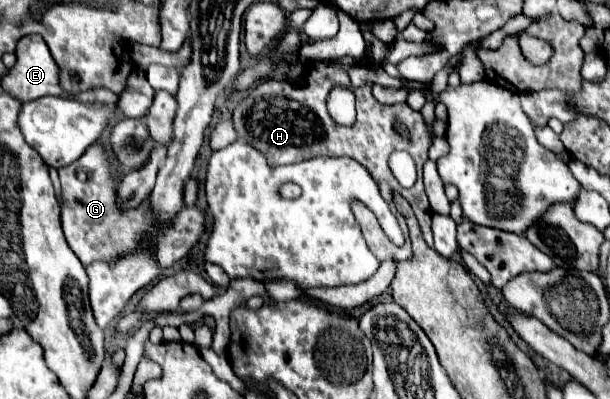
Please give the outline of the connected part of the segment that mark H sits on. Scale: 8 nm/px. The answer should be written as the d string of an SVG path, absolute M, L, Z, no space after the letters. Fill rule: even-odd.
M339 60L339 62L311 62L311 66L307 68L305 74L305 86L303 88L293 88L289 82L279 82L275 78L263 80L257 84L257 88L235 108L233 112L233 126L237 130L237 134L251 144L253 148L257 148L271 166L279 166L279 164L293 164L293 162L301 162L313 156L349 156L355 158L357 162L361 162L363 166L367 166L367 170L371 170L373 178L379 182L383 196L387 200L387 204L391 204L391 212L397 216L399 225L401 226L405 243L403 248L393 246L381 232L375 216L361 202L354 200L351 209L355 215L356 221L361 228L361 234L367 242L367 248L377 256L377 260L411 260L411 240L409 238L409 230L405 218L397 212L395 208L395 194L401 194L413 208L417 220L419 220L419 228L423 232L423 240L433 246L433 236L431 236L431 208L429 208L429 200L423 188L423 164L427 162L427 150L431 146L431 138L427 134L427 126L425 120L421 116L421 112L411 110L405 102L403 104L393 104L393 106L383 106L379 104L373 96L371 96L371 86L363 86L363 88L353 88L349 84L347 72L345 68L353 66L351 60ZM335 86L345 86L351 88L355 98L357 98L357 120L351 126L341 126L337 124L329 112L327 112L327 96L331 92L331 88ZM395 126L405 126L405 130L409 132L409 136L401 136ZM393 150L407 150L415 164L417 164L417 180L413 188L405 190L399 186L399 182L393 178L391 170L387 168L387 158Z

